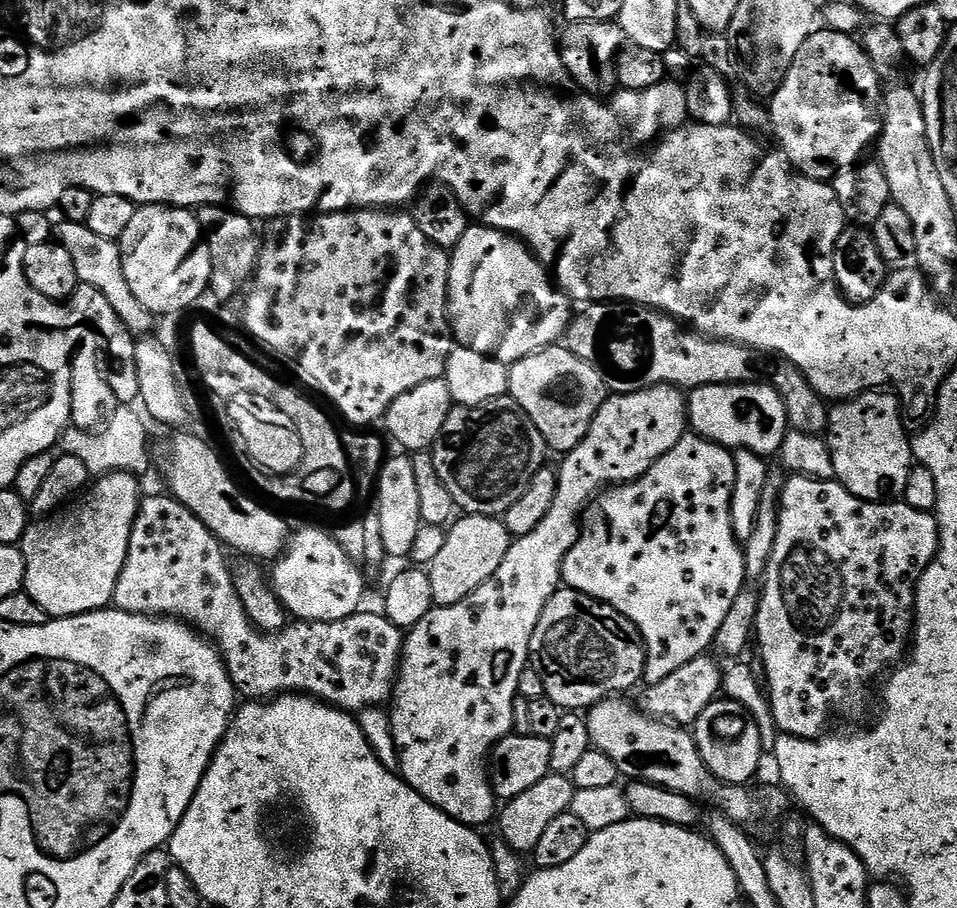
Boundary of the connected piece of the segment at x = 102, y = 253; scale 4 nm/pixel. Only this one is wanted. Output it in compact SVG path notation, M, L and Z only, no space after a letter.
M61 219L55 225L54 240L70 253L80 284L94 286L94 290L98 290L98 294L103 294L106 302L110 302L110 307L114 309L114 314L118 314L118 318L122 318L122 322L133 334L143 338L153 331L152 312L146 310L146 306L142 306L142 302L138 302L138 298L134 298L130 285L126 283L126 278L122 274L122 254L117 241L94 234L94 230L90 230L87 224L70 222L66 219Z

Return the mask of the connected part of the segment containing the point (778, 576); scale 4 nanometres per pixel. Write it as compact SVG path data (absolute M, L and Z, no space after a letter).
M795 474L787 477L789 480L783 482L779 489L779 512L777 514L777 538L774 540L773 553L770 554L768 560L768 568L764 572L762 585L764 585L764 593L759 593L758 599L760 602L760 609L756 615L756 627L754 629L754 644L760 647L760 664L764 667L764 676L762 674L763 683L766 685L766 695L768 700L768 709L772 712L773 722L776 724L777 733L793 736L799 740L819 740L821 736L825 735L828 724L828 719L831 718L835 712L845 712L846 715L852 716L860 708L860 703L864 700L864 691L868 688L868 683L871 682L875 676L883 677L893 666L899 665L905 659L906 653L910 648L910 637L914 627L914 609L916 606L916 582L918 573L923 570L928 563L936 556L936 551L940 549L940 531L936 525L936 517L932 512L922 512L914 510L909 504L903 502L877 502L875 500L859 500L854 494L850 494L850 490L846 490L840 485L840 481L833 478L830 480L816 480L813 476L797 476Z

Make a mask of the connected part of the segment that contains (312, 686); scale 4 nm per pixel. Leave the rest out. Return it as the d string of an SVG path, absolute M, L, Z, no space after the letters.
M171 494L163 495L164 496L152 496L149 500L148 497L141 499L140 509L138 510L136 521L134 522L132 533L130 534L130 546L126 554L126 562L122 566L122 574L118 578L118 582L114 586L112 604L115 605L115 607L119 608L122 612L138 614L139 616L179 620L181 624L186 624L189 628L210 638L211 643L215 645L220 655L224 657L224 665L230 674L232 683L236 686L237 693L248 702L263 702L281 694L303 694L320 701L321 704L329 704L331 708L338 708L341 712L359 714L363 712L365 708L374 708L383 705L385 701L391 697L392 690L396 687L400 658L404 646L405 633L401 631L401 629L395 628L379 611L367 612L367 610L361 610L355 612L352 616L342 618L338 622L310 622L309 620L302 620L289 623L281 632L275 634L260 631L248 620L246 610L234 590L234 586L232 585L232 568L230 564L224 561L226 552L220 541L216 539L215 534L213 534L186 505L178 503L175 496Z

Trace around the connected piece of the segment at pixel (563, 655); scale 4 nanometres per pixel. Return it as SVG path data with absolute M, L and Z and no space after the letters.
M567 586L557 588L550 602L546 602L542 618L538 618L538 626L534 626L534 634L530 638L528 658L532 669L542 678L545 697L553 700L561 710L593 708L598 702L628 694L624 692L644 679L644 639L634 622L618 614L614 606Z

